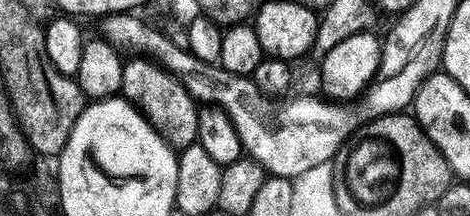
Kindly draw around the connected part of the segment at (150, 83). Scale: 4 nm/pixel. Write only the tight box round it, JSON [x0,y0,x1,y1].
[120,57,200,149]

